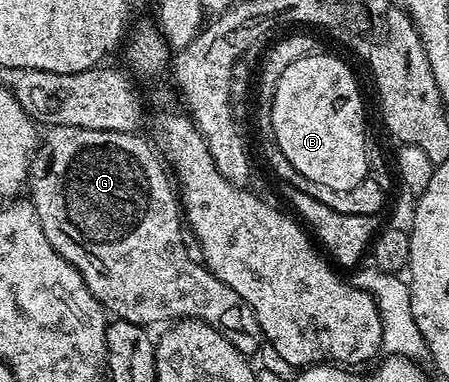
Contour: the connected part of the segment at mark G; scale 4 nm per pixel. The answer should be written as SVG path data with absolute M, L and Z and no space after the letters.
M59 124L47 127L45 131L44 139L39 143L30 162L28 173L28 192L30 188L30 193L28 193L28 199L34 205L36 218L40 218L44 238L48 238L48 242L52 242L52 250L56 250L56 254L60 254L60 258L64 258L72 266L76 266L80 278L84 278L88 290L98 299L98 303L106 309L107 313L111 317L127 320L139 326L158 324L161 320L172 322L177 318L203 320L208 326L212 326L217 332L224 334L224 338L228 338L228 342L232 342L232 346L236 346L236 350L240 350L242 356L254 358L254 355L261 348L264 348L264 337L260 330L260 322L256 322L256 314L252 310L252 306L248 306L248 302L244 302L244 298L240 298L240 294L236 294L236 290L232 290L232 286L224 286L224 282L220 282L220 278L216 278L216 274L208 271L205 264L199 262L195 257L195 261L190 257L190 252L186 249L185 242L182 241L184 224L180 219L180 202L155 145L149 139L146 141L144 137L138 136L139 134L134 132L88 130L80 126L60 126Z

